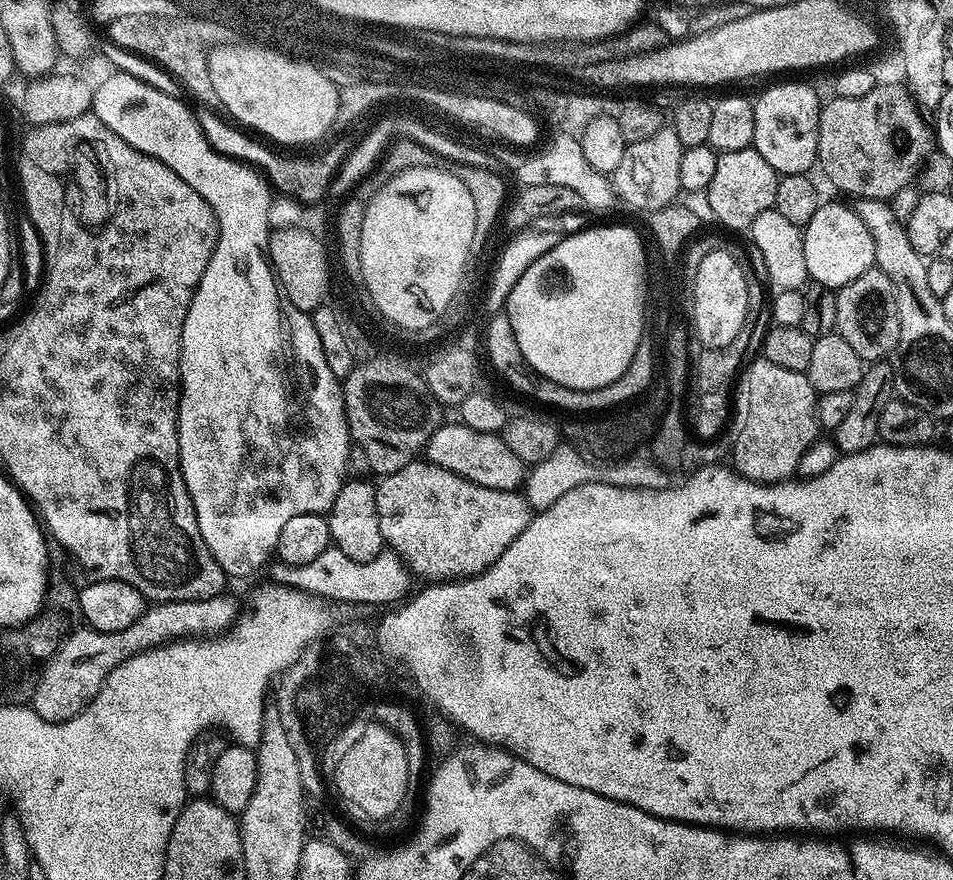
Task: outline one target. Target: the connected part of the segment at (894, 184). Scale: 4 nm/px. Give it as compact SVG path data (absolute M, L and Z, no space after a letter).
M877 83L862 98L842 98L825 103L820 109L818 126L818 164L824 167L824 176L840 192L851 198L862 200L886 200L899 194L912 184L911 180L920 172L924 159L934 152L934 132L924 121L925 113L920 104L903 83Z

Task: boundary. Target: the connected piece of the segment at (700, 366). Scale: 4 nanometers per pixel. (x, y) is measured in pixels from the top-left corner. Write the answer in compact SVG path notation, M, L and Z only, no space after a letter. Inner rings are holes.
M732 244L727 245L726 250L736 259L738 266L742 266L742 274L746 274L746 324L742 326L742 330L738 330L734 342L726 342L726 346L721 348L705 348L690 368L690 398L692 394L690 428L693 433L696 431L695 435L704 442L714 440L724 431L729 422L730 409L733 407L734 385L738 379L738 373L745 363L744 355L747 354L748 343L752 340L752 327L755 320L763 312L765 315L766 312L766 296L764 300L766 284L758 275L758 268L754 260L754 265L752 265L752 260L748 257L749 249L745 248L740 244ZM756 272L758 277L756 277Z

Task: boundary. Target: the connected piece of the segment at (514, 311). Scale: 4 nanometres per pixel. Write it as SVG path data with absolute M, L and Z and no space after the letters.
M589 226L585 232L576 232L573 236L566 237L565 240L559 240L557 239L547 250L541 251L537 255L536 261L525 272L520 273L518 282L512 287L507 297L506 313L514 338L517 339L518 350L523 363L525 365L528 363L537 372L537 377L553 380L554 383L560 383L564 387L572 387L574 390L584 391L586 387L604 384L604 381L612 380L613 376L617 376L617 373L621 372L621 368L624 368L628 362L629 356L632 356L634 347L636 347L636 338L640 331L640 250L646 244L642 236L634 236L632 232L607 230L599 232L596 226Z

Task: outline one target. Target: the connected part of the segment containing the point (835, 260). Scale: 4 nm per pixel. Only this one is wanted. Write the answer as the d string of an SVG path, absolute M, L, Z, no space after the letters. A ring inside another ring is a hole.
M821 203L820 208L810 218L810 222L803 225L804 249L806 250L806 270L813 281L824 284L826 289L838 290L846 282L858 278L858 274L875 265L874 242L870 238L870 230L862 226L862 218L851 207L844 204Z

